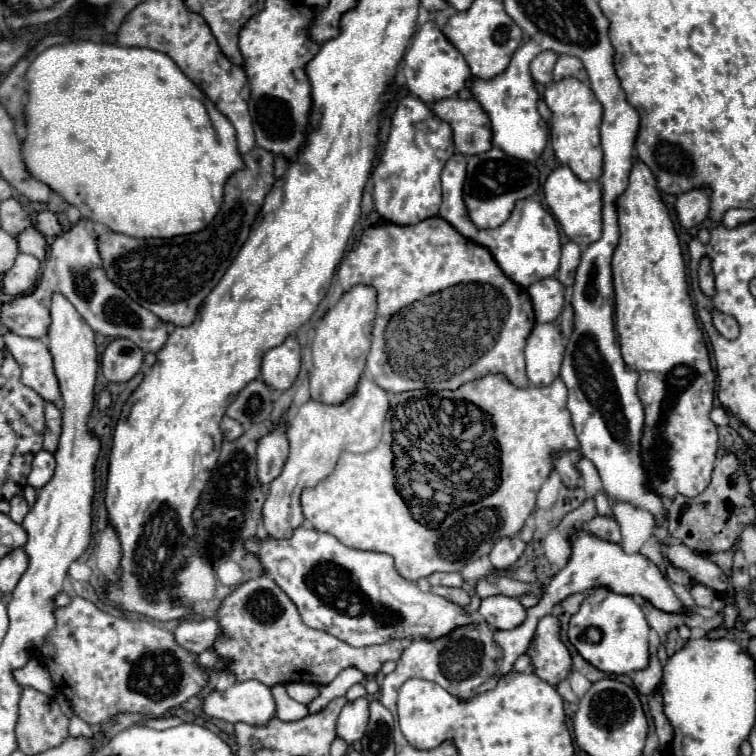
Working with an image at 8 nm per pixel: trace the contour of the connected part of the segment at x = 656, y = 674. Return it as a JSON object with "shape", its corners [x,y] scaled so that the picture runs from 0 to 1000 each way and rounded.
{"shape":[[[860,868],[860,881],[854,886],[847,886],[847,889],[839,889],[836,892],[836,902],[841,907],[841,913],[847,918],[860,918],[865,910],[870,910],[876,899],[876,878],[868,868]]]}

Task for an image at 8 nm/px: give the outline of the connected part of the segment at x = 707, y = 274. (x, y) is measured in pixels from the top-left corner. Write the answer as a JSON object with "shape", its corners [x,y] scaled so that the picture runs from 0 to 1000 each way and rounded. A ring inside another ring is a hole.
{"shape":[[[930,340],[925,348],[923,366],[925,378],[929,386],[934,392],[939,393],[944,390],[944,364],[939,351],[939,343],[937,340]]]}

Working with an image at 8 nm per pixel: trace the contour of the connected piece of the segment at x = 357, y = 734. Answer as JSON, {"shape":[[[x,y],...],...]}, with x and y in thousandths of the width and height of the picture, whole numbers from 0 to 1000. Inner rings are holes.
{"shape":[[[471,923],[468,929],[460,929],[444,955],[444,971],[466,987],[481,974],[487,958],[487,923]]]}

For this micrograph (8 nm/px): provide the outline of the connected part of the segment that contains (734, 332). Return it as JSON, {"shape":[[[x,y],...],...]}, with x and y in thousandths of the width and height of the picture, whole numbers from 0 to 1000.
{"shape":[[[950,410],[942,411],[942,426],[950,439],[964,450],[974,448],[979,442],[979,433],[975,425]]]}

